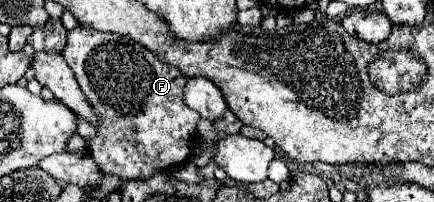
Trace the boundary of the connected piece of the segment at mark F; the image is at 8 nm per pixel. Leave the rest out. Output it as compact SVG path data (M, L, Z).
M83 24L67 34L67 44L61 54L75 72L75 78L97 116L97 134L87 138L87 152L99 164L103 174L115 174L121 180L147 180L159 170L171 170L189 160L201 116L183 100L183 88L189 80L185 74L159 60L153 52L131 38L99 32Z

